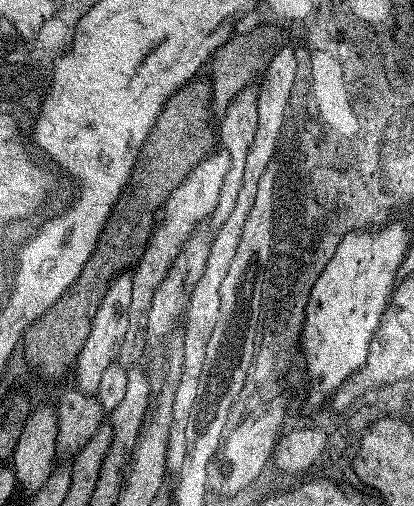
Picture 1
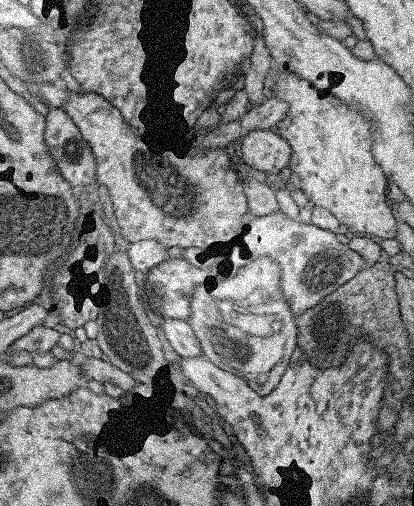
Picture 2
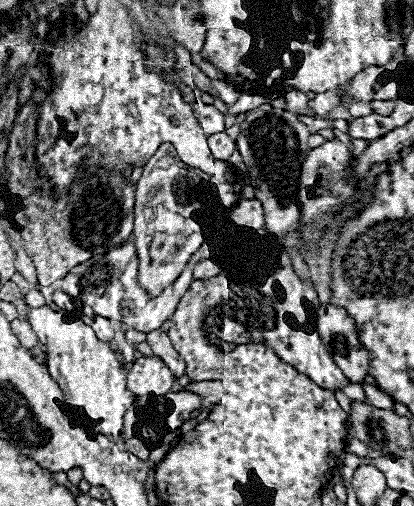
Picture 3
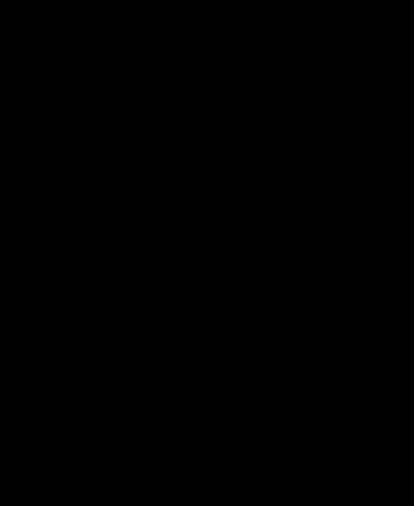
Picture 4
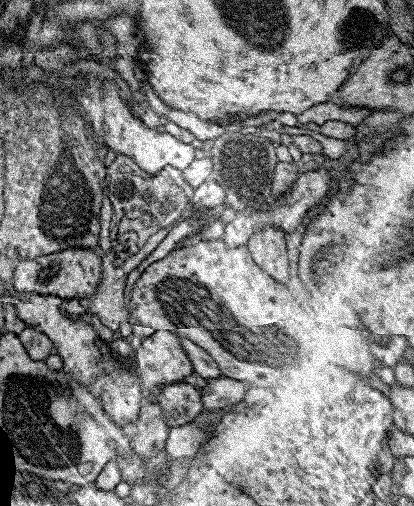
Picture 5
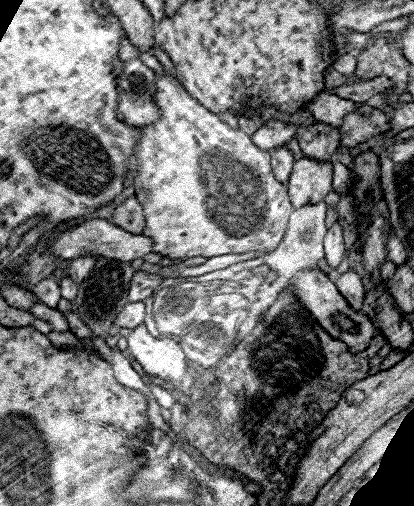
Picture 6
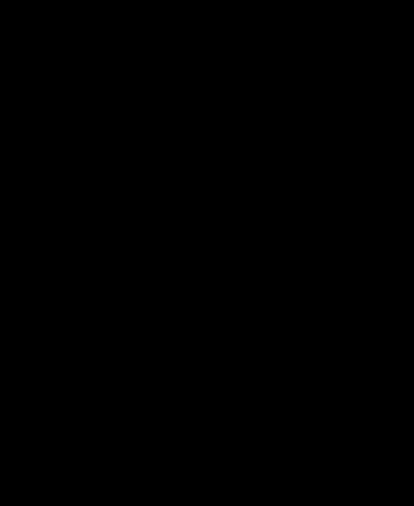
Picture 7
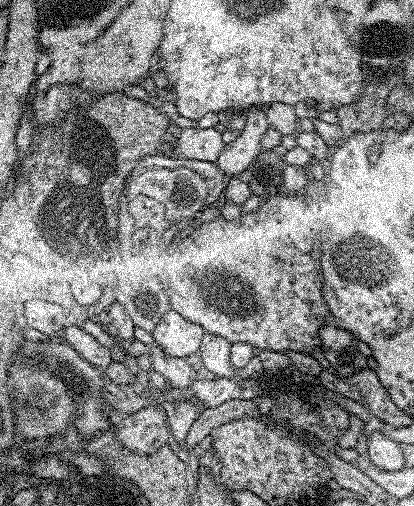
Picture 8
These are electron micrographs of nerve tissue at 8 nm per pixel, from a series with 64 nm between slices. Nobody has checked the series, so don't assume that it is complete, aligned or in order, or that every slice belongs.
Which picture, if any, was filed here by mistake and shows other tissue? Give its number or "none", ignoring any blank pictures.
1

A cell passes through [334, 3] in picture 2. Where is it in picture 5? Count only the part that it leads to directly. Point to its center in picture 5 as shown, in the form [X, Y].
[92, 500]

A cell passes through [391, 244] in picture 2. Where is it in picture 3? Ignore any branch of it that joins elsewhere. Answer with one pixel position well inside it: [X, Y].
[35, 299]

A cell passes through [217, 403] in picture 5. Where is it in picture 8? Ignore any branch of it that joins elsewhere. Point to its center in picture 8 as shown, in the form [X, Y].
[241, 354]

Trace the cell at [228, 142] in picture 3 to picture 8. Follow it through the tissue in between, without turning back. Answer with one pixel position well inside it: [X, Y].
[241, 154]

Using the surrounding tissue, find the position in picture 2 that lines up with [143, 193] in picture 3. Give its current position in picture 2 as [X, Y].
[285, 349]

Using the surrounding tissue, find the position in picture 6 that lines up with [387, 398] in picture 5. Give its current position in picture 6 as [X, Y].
[150, 34]

